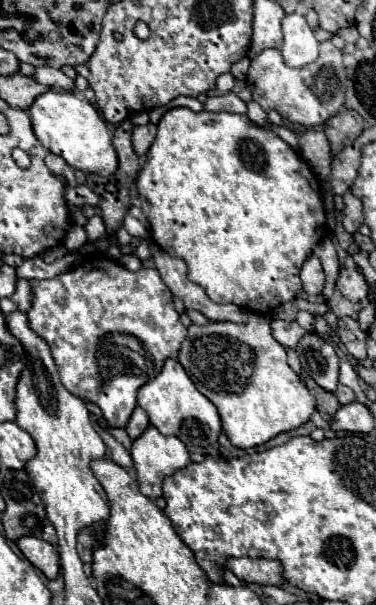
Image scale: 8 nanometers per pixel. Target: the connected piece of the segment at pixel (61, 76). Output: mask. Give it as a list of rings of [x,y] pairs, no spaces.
[[[40,66],[40,68],[36,68],[34,78],[36,78],[40,84],[52,86],[52,88],[64,88],[64,90],[70,90],[70,92],[76,90],[72,78],[68,78],[62,70],[56,70],[56,68],[50,68],[50,66]]]

